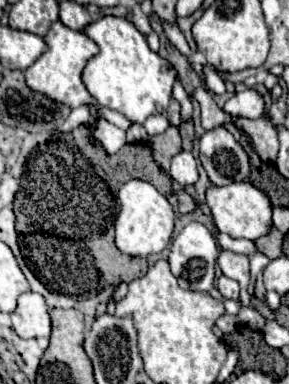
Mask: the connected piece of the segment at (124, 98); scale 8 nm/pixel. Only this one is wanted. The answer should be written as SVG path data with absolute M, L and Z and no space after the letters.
M102 16L84 28L84 32L98 44L100 54L88 60L82 80L92 98L110 110L124 114L130 122L144 124L152 114L166 112L172 100L172 86L178 80L178 72L148 48L146 36L142 36L132 22L116 16Z

